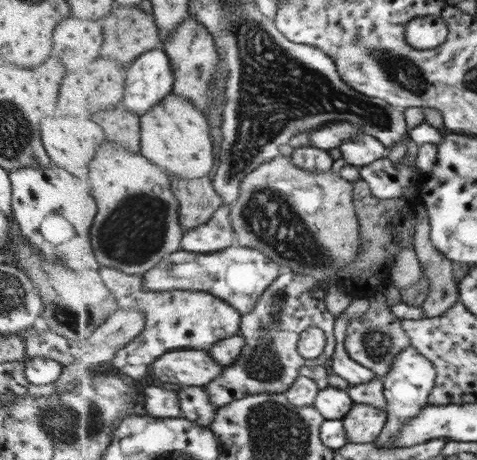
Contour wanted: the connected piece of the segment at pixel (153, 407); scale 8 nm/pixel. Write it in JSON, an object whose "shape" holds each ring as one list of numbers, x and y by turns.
{"shape":[[150,385,144,390,141,412,151,418,174,419,182,417,181,398,178,392]]}

